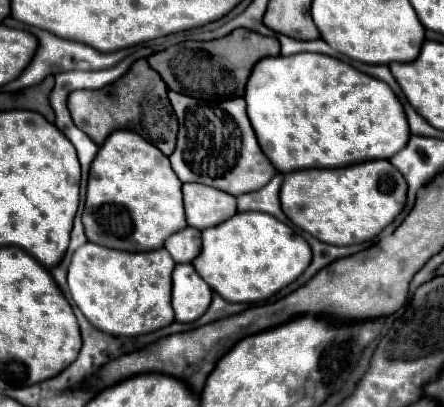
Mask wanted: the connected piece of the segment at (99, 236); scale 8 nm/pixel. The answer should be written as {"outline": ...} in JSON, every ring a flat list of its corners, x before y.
{"outline":[[134,131,110,133,90,167,86,213,82,215,88,241,122,251,162,247,172,233,186,227,180,187,182,181,158,147]]}

